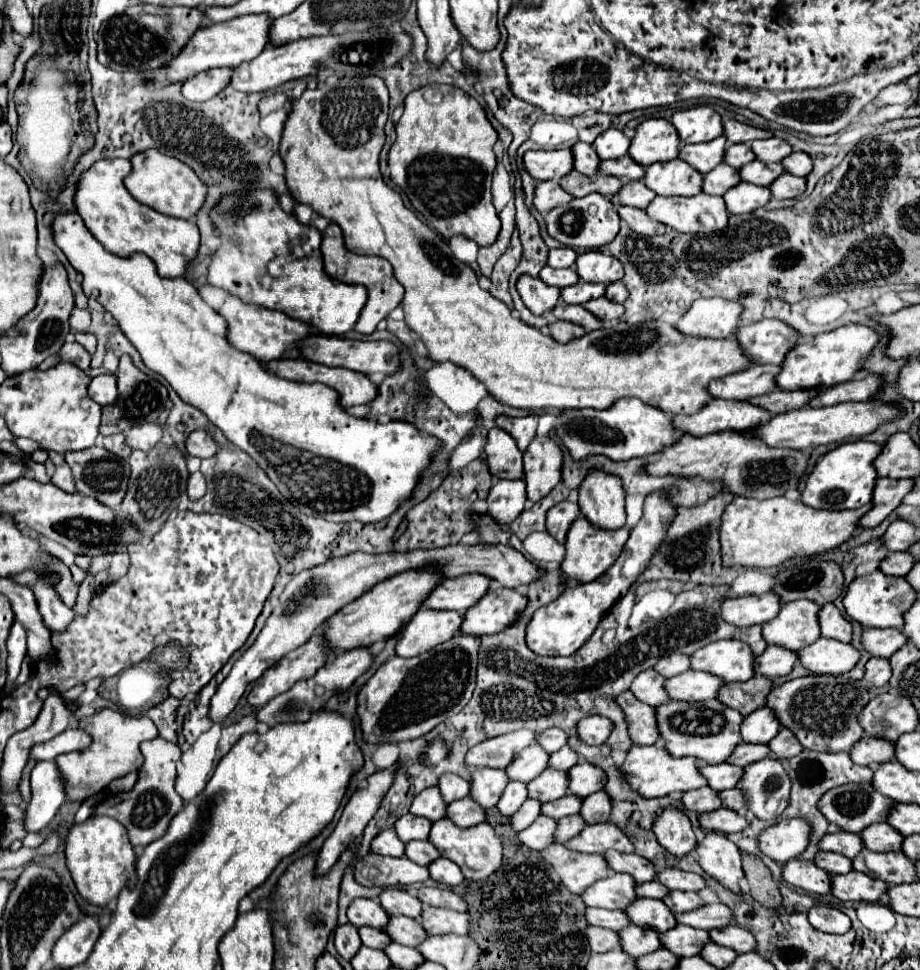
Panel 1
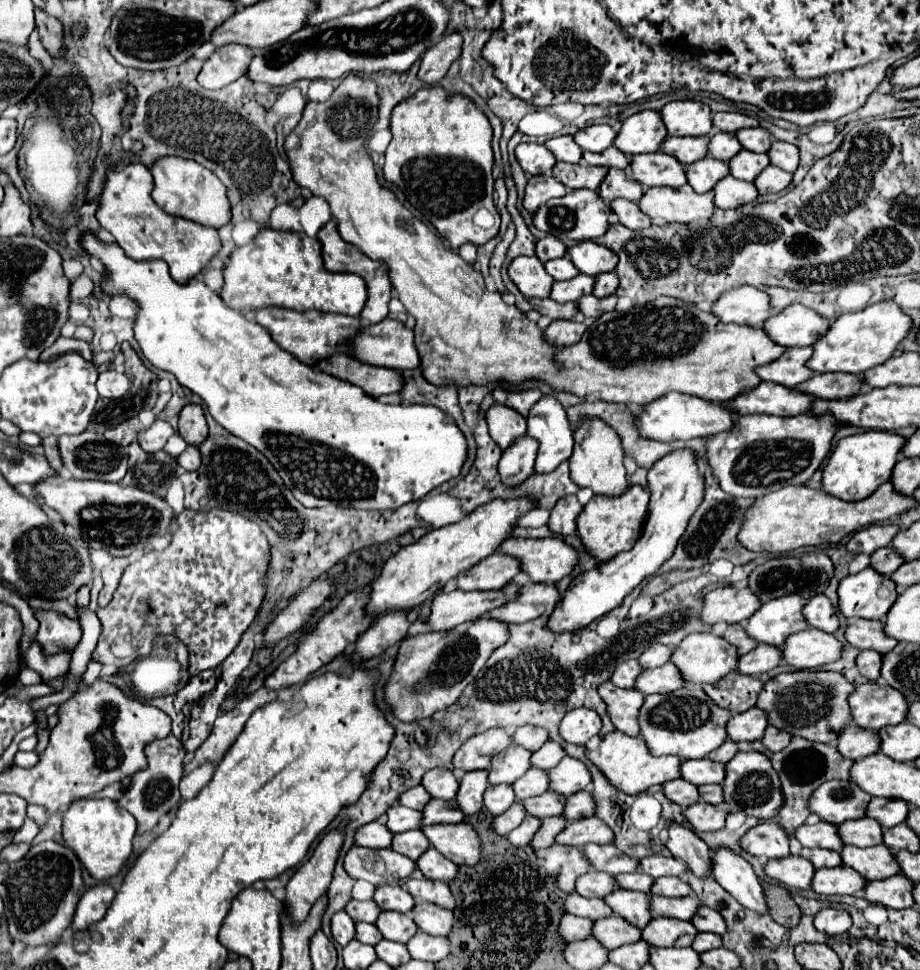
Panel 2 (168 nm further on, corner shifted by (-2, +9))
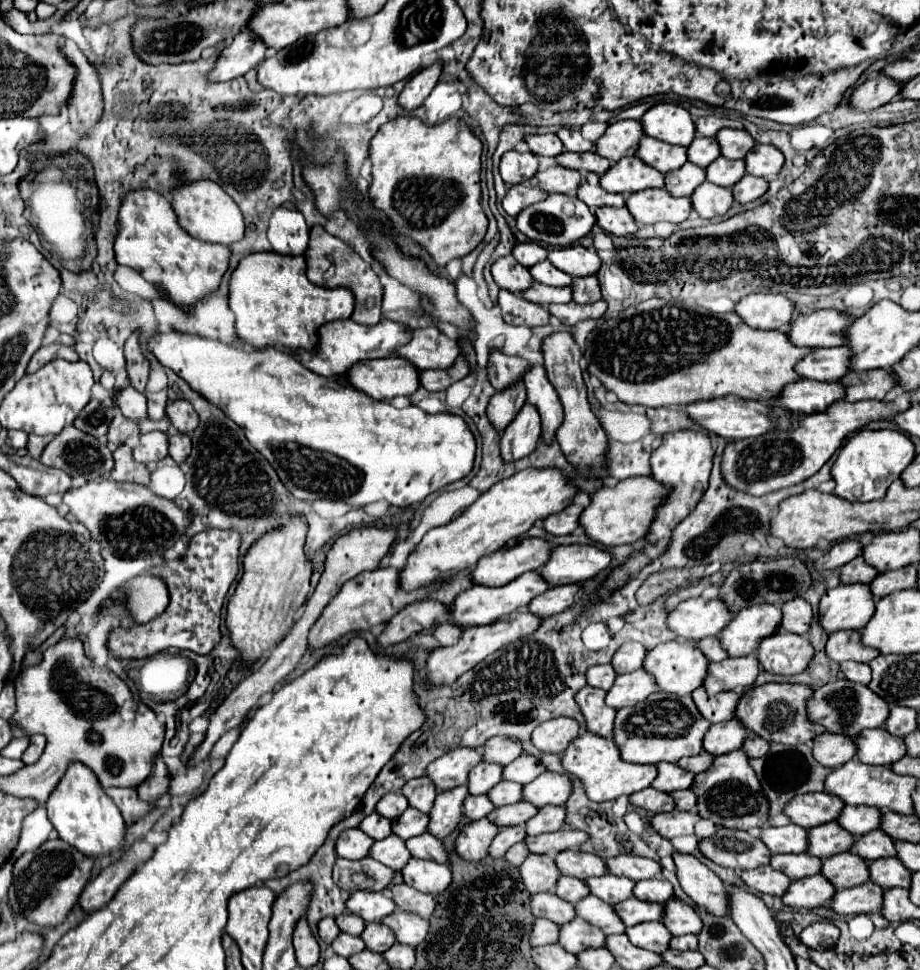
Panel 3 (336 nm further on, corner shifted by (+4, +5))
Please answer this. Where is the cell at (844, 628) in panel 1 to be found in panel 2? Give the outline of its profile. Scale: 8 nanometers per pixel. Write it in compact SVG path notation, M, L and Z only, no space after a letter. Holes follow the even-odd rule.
M818 594L816 598L812 598L804 606L804 616L810 626L824 630L824 632L830 632L830 634L836 632L840 626L840 620L836 616L836 608L832 606L832 602L824 594Z

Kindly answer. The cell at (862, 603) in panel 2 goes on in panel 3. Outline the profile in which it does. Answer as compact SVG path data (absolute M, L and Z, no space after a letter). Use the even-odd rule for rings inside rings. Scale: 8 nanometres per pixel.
M838 584L820 598L818 624L828 632L862 630L874 614L874 598L866 584Z

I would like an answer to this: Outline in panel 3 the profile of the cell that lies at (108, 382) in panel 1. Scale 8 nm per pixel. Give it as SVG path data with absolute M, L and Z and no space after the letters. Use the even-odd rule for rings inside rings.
M124 386L122 390L114 390L112 400L118 402L122 414L130 420L146 420L148 418L148 410L146 410L146 396L140 394L136 388L132 386Z

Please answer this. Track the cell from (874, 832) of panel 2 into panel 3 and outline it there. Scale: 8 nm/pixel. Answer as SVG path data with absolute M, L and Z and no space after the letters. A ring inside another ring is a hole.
M828 822L822 826L816 826L814 830L808 830L808 850L806 854L816 856L816 858L828 858L840 852L848 852L850 846L854 844L854 836L838 822Z

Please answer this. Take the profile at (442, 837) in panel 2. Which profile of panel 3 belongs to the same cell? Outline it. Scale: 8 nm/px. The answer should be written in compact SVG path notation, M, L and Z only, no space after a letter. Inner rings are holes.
M420 834L420 836L414 836L410 840L406 840L406 846L412 854L412 858L422 858L422 860L434 860L434 862L440 862L440 864L446 864L446 850L444 850L444 844L436 838L430 838L430 834Z

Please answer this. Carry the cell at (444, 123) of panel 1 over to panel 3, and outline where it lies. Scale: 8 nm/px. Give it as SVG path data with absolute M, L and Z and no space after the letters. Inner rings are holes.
M400 116L380 126L378 134L370 140L372 160L372 184L370 200L376 210L384 212L390 220L392 236L406 236L420 244L436 266L446 266L454 258L462 258L472 252L488 230L488 218L480 206L480 154L482 142L470 132L470 128L458 120L448 118L442 124L426 126L416 116Z

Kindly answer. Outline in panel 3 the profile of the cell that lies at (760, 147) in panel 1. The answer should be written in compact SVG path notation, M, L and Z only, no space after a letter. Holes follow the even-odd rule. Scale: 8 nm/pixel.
M722 128L722 130L718 130L716 140L720 144L720 154L730 160L744 158L750 152L750 148L754 146L754 140L750 138L750 134L746 134L746 130Z

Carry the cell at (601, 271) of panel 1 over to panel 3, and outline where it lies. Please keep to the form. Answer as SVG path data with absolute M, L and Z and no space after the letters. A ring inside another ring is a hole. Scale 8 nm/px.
M568 246L548 252L548 260L562 272L578 278L578 276L590 276L598 272L600 258L594 250L588 250L584 246Z

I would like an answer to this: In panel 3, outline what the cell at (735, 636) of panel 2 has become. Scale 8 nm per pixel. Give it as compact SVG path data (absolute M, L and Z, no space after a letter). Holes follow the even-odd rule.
M702 638L696 642L696 648L706 656L708 662L722 662L728 654L722 650L718 638Z

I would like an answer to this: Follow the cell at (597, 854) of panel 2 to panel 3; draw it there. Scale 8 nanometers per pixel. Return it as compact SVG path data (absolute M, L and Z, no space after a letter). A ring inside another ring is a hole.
M564 850L554 858L554 862L564 876L574 876L580 880L606 874L606 864L602 858L580 850Z

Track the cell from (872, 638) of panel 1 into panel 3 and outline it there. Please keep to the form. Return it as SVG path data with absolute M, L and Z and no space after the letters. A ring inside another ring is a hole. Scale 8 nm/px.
M840 630L828 636L826 642L826 656L834 662L864 662L868 664L878 656L876 650L866 650L866 646L858 646L858 632L856 630Z

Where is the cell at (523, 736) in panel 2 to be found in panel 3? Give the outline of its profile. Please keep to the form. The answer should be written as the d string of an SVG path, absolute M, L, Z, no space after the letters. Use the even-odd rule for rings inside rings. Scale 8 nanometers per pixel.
M494 736L494 738L486 740L486 744L482 746L482 760L492 762L492 764L500 764L500 766L510 764L520 754L522 754L522 748L512 738Z

